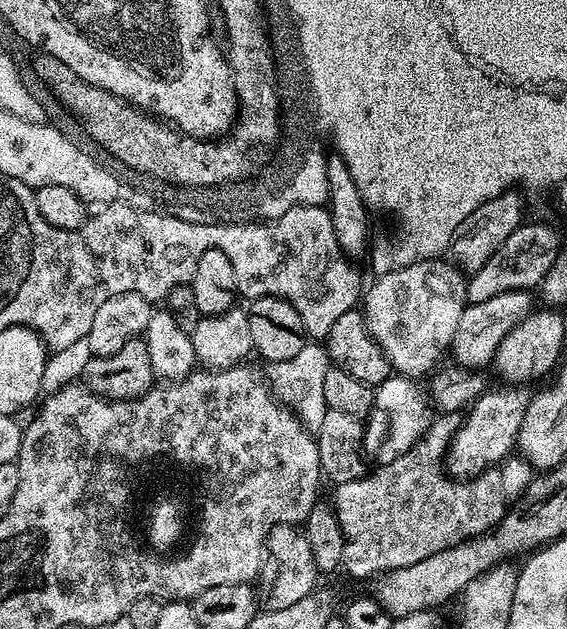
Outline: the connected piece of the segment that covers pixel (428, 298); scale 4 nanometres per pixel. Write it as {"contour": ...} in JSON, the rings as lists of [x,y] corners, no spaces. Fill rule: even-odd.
{"contour":[[[442,258],[422,260],[390,270],[363,293],[362,313],[367,330],[382,348],[395,373],[401,377],[422,378],[452,345],[454,331],[467,303],[467,281],[460,268]]]}

